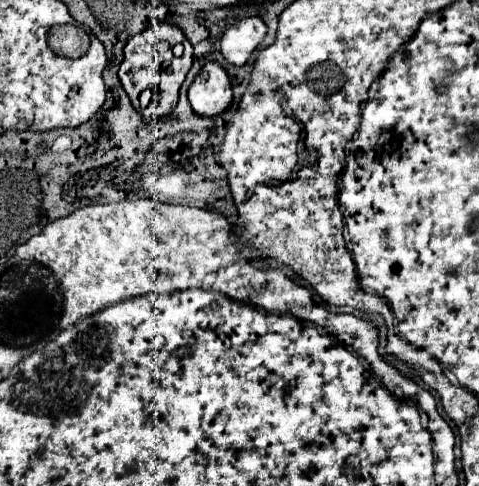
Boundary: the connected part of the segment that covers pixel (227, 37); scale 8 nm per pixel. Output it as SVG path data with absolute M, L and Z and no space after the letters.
M246 17L232 27L228 27L222 35L222 55L232 65L244 65L252 51L266 37L268 27L260 17Z

